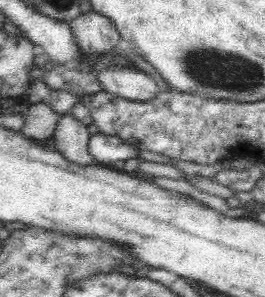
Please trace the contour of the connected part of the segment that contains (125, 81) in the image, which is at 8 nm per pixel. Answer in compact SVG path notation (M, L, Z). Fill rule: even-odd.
M112 68L97 74L102 91L132 102L146 102L159 94L158 85L150 75L133 68Z

